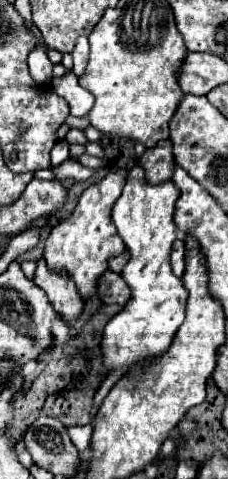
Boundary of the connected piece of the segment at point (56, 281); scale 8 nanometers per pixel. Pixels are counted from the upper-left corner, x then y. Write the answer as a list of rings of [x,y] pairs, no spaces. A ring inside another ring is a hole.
[[[45,257],[37,261],[33,281],[47,293],[49,303],[57,309],[57,313],[61,313],[61,317],[67,323],[71,323],[81,315],[83,299],[77,293],[77,287],[73,285],[71,277],[67,273],[49,273],[49,267],[45,267]]]

